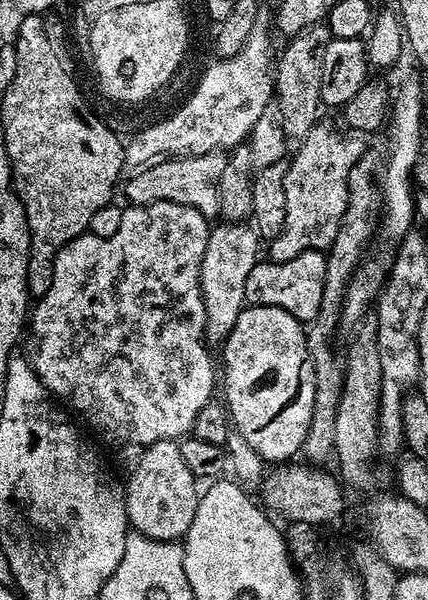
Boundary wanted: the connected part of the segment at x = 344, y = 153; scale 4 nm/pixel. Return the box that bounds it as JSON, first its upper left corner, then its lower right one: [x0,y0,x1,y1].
[267,120,367,261]

